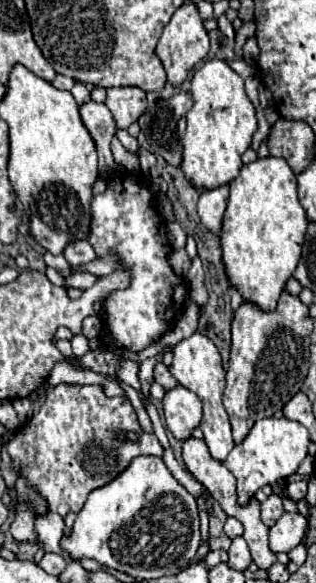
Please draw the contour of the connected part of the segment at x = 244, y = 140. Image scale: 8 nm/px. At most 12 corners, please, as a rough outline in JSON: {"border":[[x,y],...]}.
{"border":[[227,61],[195,71],[181,171],[231,183],[257,131]]}

